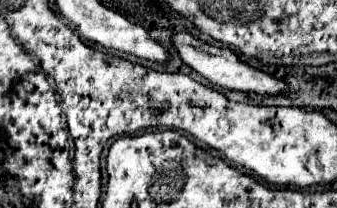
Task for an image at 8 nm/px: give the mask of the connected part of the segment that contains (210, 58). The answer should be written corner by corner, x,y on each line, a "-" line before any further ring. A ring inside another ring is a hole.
174,33
170,41
172,41
174,49
178,51
180,59
182,59
190,69
194,69
198,75
202,75
204,79
208,79
212,85
218,85
218,87
222,87
222,89
252,91
252,93
262,93
262,95
264,95
264,93
276,95
276,93
288,91
288,87
286,87
282,81
278,81
278,79
274,79
274,77
270,77
270,75
266,75
266,73
262,73
262,71
258,71
258,69
254,69
254,67
242,63
242,61
236,57
236,53
234,53
232,49
228,49
228,47
208,45
208,43
200,41
200,39
196,39
196,37
192,37
190,33

